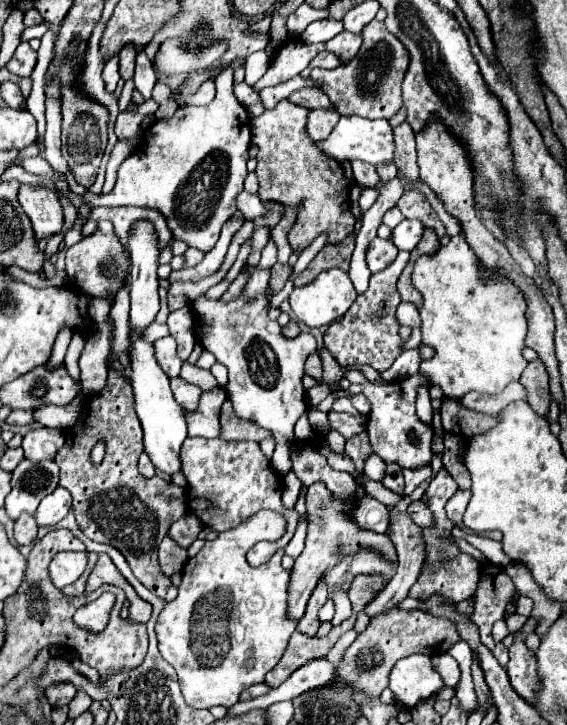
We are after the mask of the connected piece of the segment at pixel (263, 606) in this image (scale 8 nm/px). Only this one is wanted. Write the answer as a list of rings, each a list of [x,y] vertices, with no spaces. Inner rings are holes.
[[[263,510],[251,516],[247,522],[233,530],[221,532],[215,540],[209,540],[205,548],[187,560],[183,568],[183,582],[175,600],[167,602],[157,620],[157,638],[163,658],[177,670],[181,692],[185,702],[193,708],[211,706],[233,706],[239,702],[239,694],[265,680],[269,668],[281,660],[289,636],[295,632],[299,620],[289,620],[287,598],[289,598],[289,576],[291,570],[281,566],[283,550],[277,550],[273,558],[257,568],[247,562],[247,552],[257,542],[276,541],[285,533],[286,521],[273,510]]]

